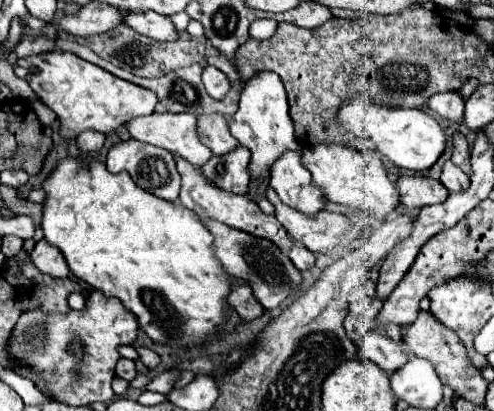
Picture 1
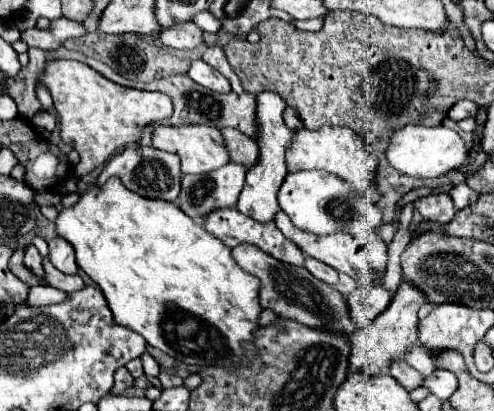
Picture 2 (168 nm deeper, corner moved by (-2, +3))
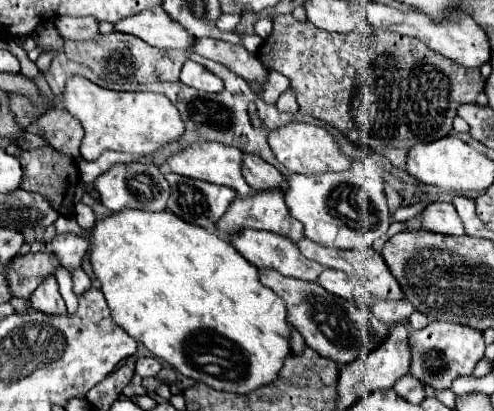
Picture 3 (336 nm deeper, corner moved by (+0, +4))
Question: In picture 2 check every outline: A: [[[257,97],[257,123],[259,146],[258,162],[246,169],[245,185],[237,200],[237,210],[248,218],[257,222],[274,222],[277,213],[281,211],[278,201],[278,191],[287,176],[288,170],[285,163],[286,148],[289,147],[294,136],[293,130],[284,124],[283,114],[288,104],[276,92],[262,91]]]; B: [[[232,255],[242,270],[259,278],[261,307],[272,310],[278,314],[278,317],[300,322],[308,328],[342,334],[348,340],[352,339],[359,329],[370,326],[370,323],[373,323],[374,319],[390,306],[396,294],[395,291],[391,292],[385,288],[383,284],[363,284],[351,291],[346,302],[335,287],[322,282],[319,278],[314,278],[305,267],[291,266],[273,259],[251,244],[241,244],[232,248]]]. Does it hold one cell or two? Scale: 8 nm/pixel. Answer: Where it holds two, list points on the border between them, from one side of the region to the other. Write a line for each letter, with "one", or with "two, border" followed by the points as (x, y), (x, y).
A: one
B: two, border (347, 302), (349, 316), (359, 328)

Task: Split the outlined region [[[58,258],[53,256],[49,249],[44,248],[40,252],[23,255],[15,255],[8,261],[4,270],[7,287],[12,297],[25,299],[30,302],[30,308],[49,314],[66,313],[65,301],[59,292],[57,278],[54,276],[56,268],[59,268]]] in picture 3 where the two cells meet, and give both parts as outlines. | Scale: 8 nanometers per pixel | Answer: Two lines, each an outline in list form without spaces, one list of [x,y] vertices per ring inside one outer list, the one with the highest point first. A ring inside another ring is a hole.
[[[49,249],[23,255],[15,255],[4,270],[7,287],[12,297],[30,300],[33,290],[48,275],[54,275],[59,268],[58,258]]]
[[[48,275],[40,281],[37,288],[30,295],[30,308],[49,314],[66,313],[65,301],[59,292],[57,278]]]

